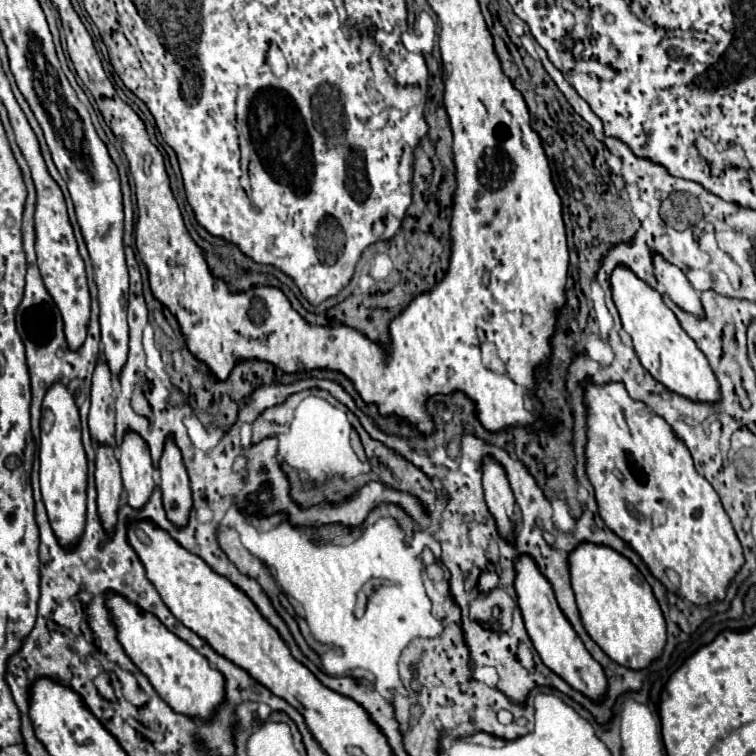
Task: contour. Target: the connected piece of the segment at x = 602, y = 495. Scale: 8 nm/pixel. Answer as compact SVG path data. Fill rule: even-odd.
M584 381L586 405L586 473L596 491L598 513L604 523L616 531L648 565L668 591L686 597L696 605L708 605L724 599L726 587L744 563L740 541L732 523L720 503L714 487L694 469L692 455L686 443L672 431L672 427L642 401L634 401L624 383L594 385ZM670 573L676 573L678 583L672 583Z

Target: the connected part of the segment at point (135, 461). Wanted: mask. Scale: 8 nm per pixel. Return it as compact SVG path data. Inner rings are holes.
M126 431L118 449L128 505L142 507L154 491L154 463L150 457L150 449L146 441L134 431Z

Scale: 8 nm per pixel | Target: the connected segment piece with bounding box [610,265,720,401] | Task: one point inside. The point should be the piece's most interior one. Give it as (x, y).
(665, 350)

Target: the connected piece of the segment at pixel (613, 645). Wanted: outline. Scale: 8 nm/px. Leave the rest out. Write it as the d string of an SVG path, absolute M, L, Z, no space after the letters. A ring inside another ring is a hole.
M580 543L570 553L570 577L580 617L588 635L616 663L642 669L660 657L666 645L666 623L652 587L636 565L608 545Z

